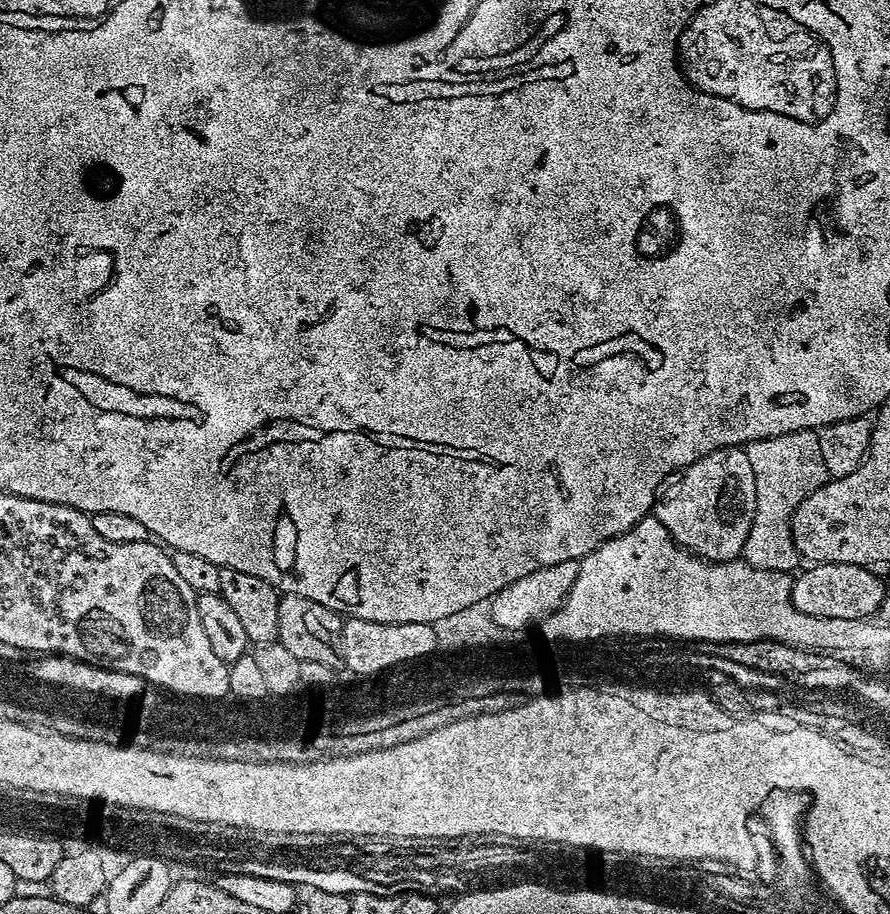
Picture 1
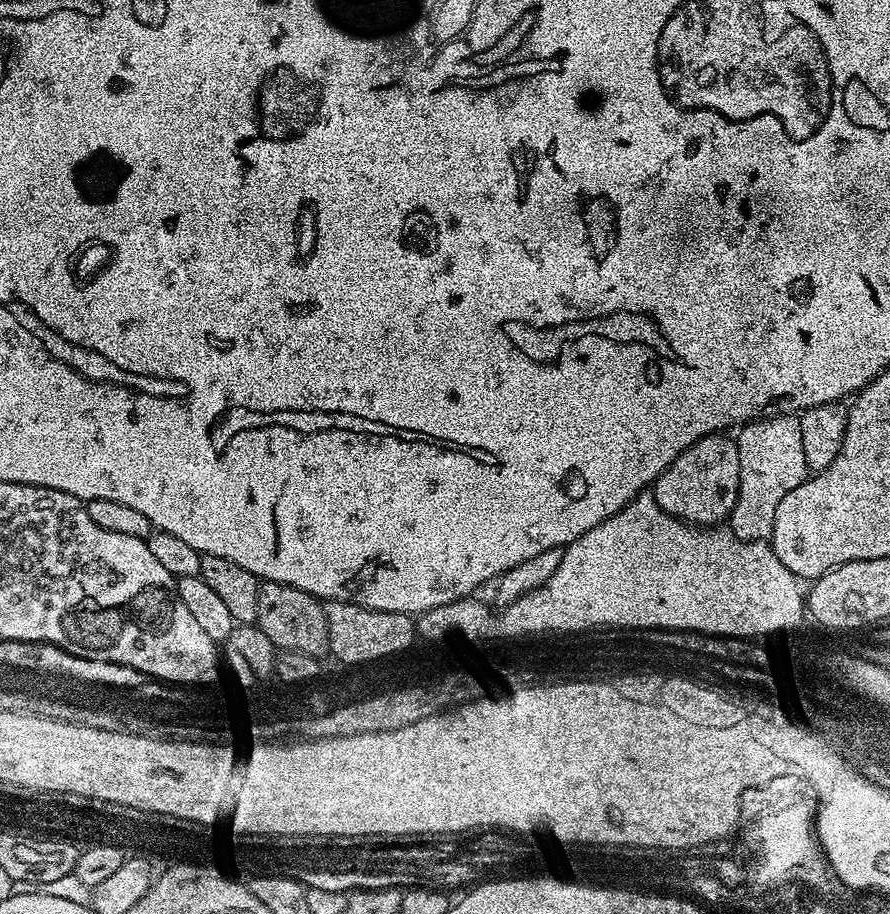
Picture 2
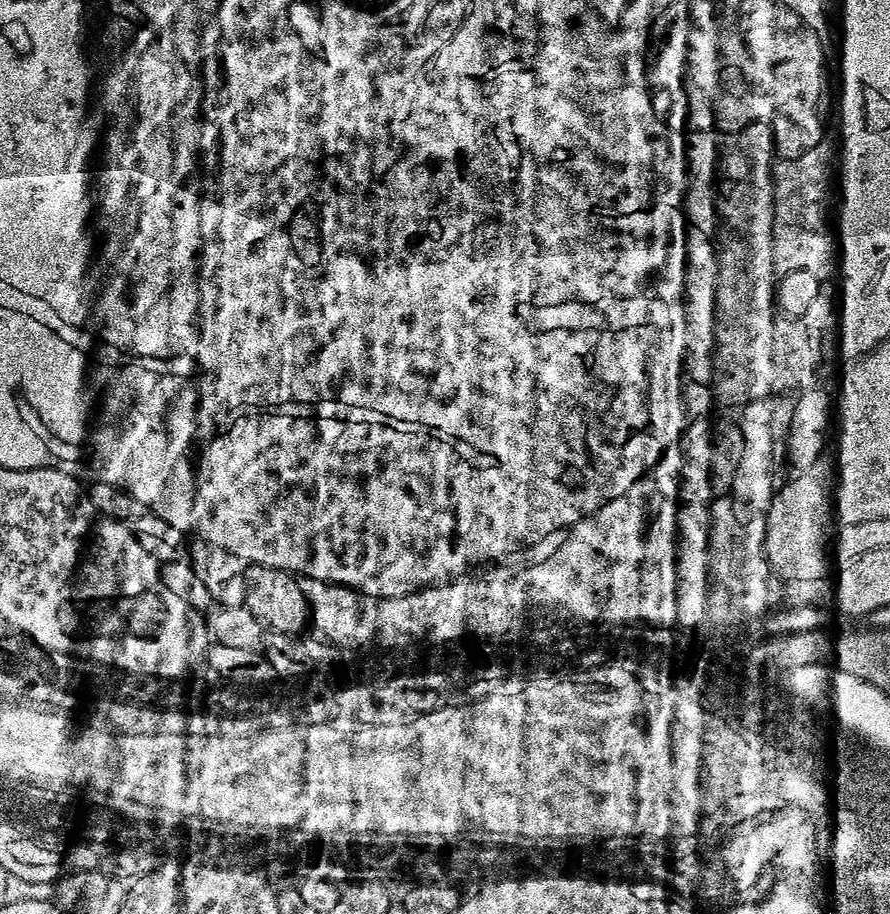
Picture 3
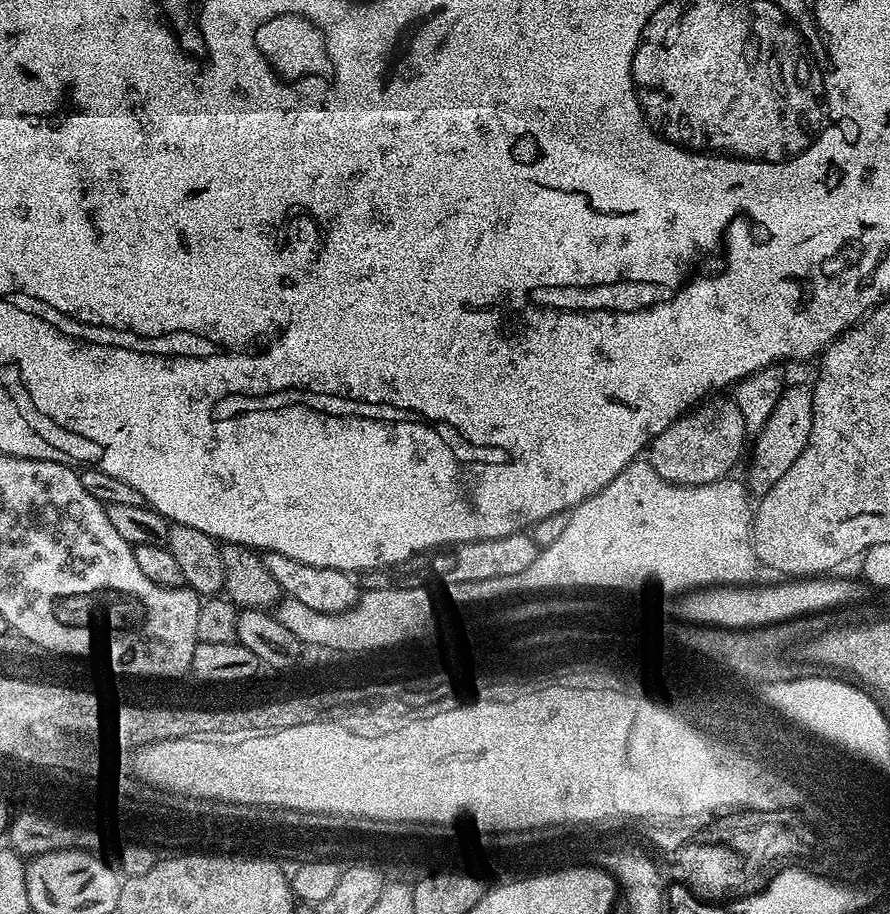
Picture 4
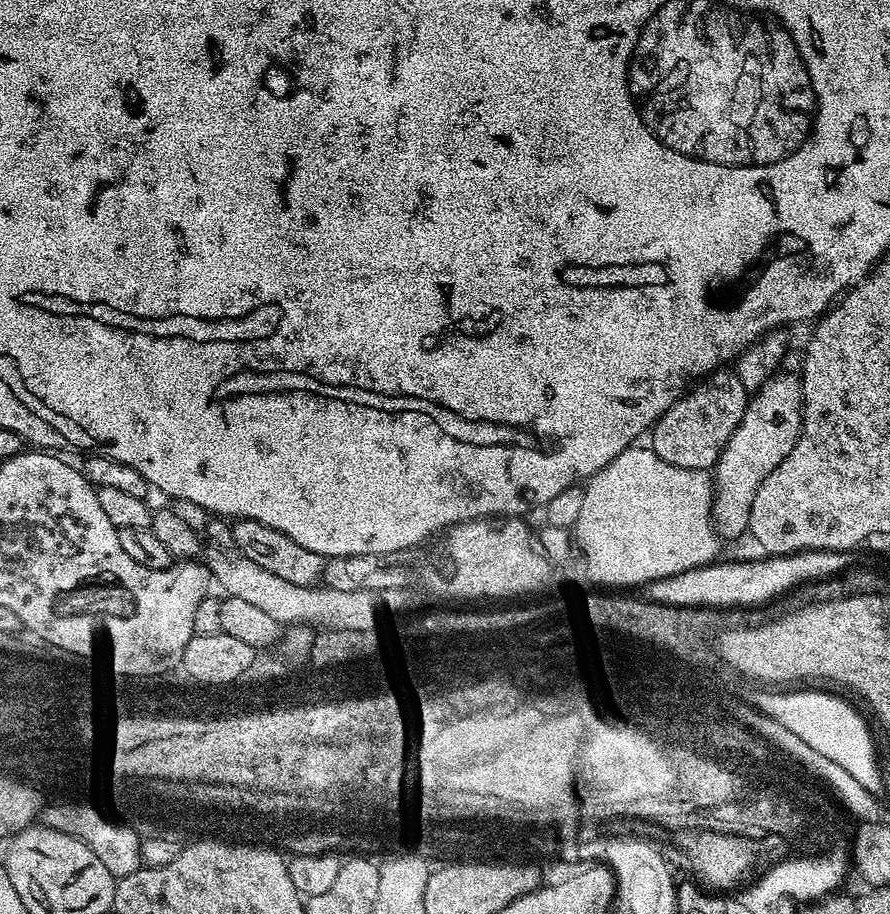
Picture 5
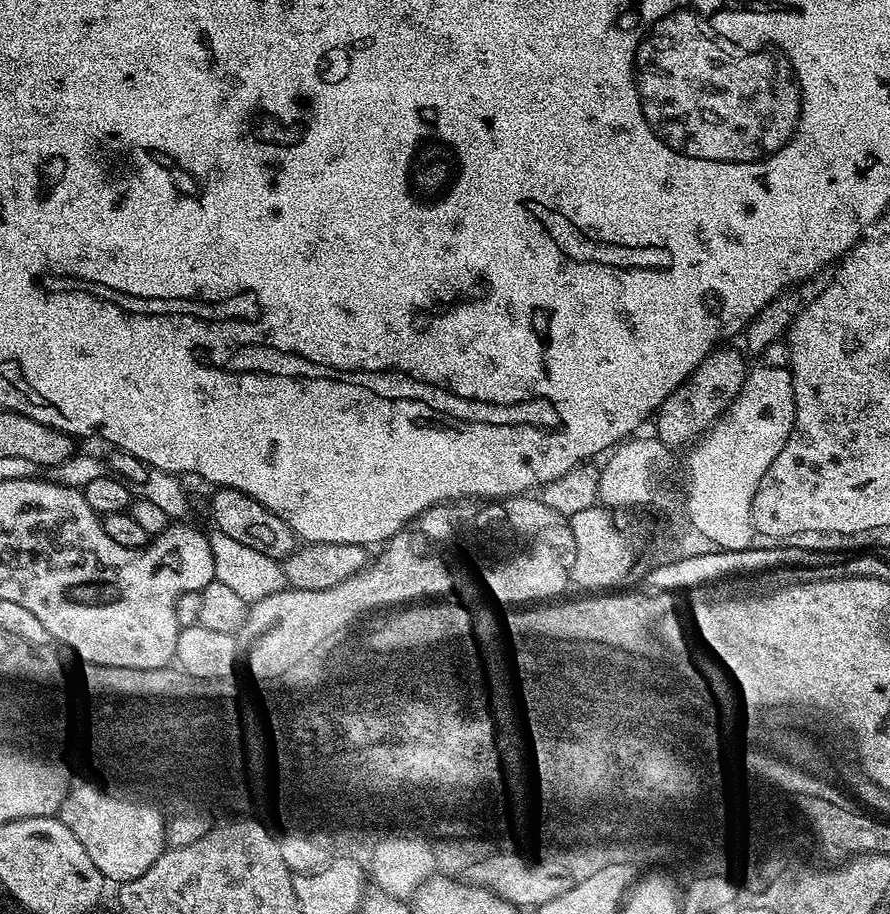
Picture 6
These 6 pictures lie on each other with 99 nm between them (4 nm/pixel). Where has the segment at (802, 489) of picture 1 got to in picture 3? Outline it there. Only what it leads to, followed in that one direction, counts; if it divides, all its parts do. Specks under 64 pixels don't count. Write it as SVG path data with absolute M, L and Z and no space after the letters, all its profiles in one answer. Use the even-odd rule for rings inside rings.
M788 394L758 398L739 409L742 458L738 458L738 466L734 470L731 495L741 505L744 503L759 514L767 513L770 502L776 497L776 491L786 483L784 468L786 469L788 427L795 409L796 401Z

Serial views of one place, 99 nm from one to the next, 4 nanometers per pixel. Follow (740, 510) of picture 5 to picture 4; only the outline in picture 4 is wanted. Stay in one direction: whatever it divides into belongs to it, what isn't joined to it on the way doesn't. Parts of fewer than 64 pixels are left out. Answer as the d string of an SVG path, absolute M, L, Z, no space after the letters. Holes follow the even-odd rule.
M785 387L782 398L778 398L774 410L768 416L768 421L764 423L760 432L755 433L756 445L753 448L751 445L750 448L752 465L748 468L746 480L753 493L768 492L770 486L774 486L774 482L778 482L778 478L782 478L782 474L786 474L786 470L790 470L790 466L794 466L794 462L800 457L802 450L806 450L813 414L811 387Z

